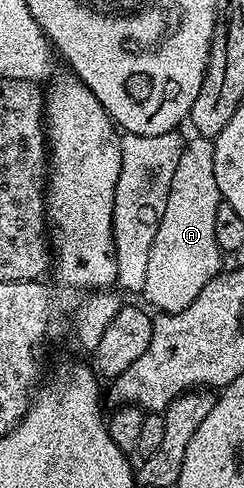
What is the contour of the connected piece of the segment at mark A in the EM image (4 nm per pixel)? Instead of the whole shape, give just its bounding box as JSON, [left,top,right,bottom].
[142,135,222,313]

